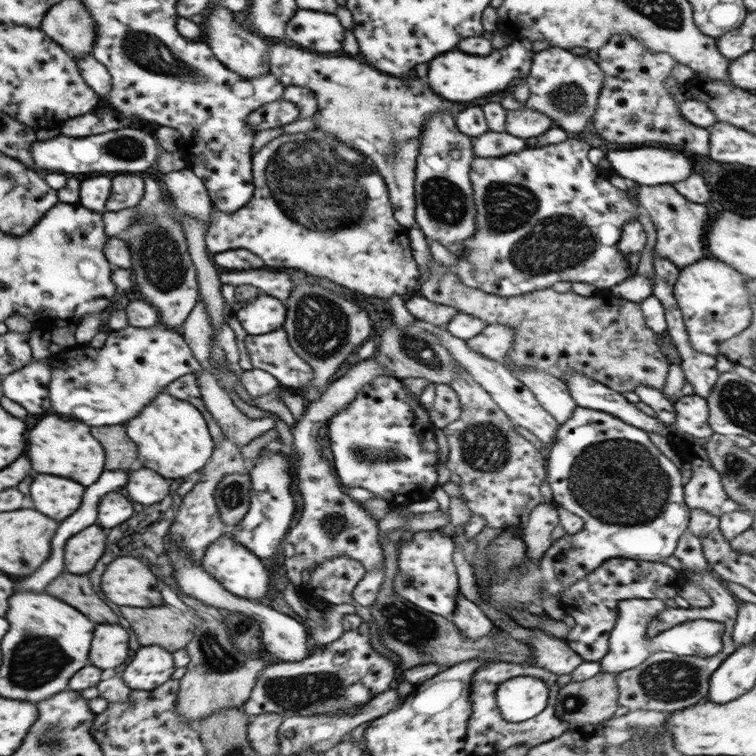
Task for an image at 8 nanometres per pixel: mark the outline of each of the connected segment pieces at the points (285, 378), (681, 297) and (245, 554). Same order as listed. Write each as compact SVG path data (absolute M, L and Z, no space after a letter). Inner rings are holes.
M283 328L245 338L253 368L265 370L278 379L280 385L297 390L310 386L313 379L312 367L302 360L290 346Z
M706 258L686 268L680 268L678 281L674 285L683 321L693 349L713 357L719 353L719 344L739 335L748 328L753 310L750 309L747 278L721 260Z
M222 535L214 543L210 544L200 563L203 569L233 595L242 598L264 598L268 592L270 575L266 567L253 552L250 552L243 544L237 543L232 537Z

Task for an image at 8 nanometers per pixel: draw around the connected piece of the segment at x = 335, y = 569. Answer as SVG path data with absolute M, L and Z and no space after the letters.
M338 555L309 570L305 581L297 588L301 598L325 610L332 605L353 602L353 590L367 570L349 556Z

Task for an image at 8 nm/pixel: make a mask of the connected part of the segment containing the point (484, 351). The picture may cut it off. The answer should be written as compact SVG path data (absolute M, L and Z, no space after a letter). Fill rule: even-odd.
M487 325L480 334L466 340L469 348L489 359L501 360L512 348L515 332L508 325Z

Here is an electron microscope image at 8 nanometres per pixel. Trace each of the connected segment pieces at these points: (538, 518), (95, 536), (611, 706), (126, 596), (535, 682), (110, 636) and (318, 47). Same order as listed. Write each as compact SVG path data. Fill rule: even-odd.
M542 502L536 505L523 529L522 540L527 544L527 556L537 566L540 565L544 552L551 547L550 534L559 524L557 509L551 503Z
M93 524L72 536L66 544L66 572L88 574L104 556L108 533L99 524Z
M600 672L581 682L570 682L560 688L555 713L574 724L598 724L614 716L619 691L616 673Z
M136 558L114 560L102 576L102 592L120 606L160 606L164 604L158 577Z
M516 676L498 686L496 706L508 722L522 722L539 715L548 705L550 690L540 678Z
M98 624L90 648L90 664L102 670L116 668L128 658L128 632L116 624Z
M298 10L286 26L288 43L318 54L341 54L345 28L334 14Z

